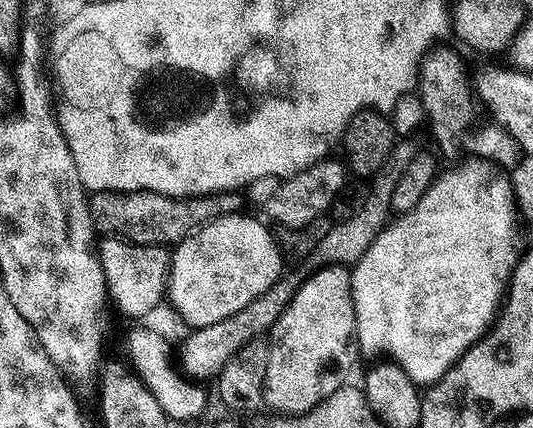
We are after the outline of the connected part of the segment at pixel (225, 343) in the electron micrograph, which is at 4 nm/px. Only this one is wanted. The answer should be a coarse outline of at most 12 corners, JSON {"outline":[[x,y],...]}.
{"outline":[[285,274],[246,309],[195,328],[179,366],[219,376],[251,339],[271,332],[301,282]]}

